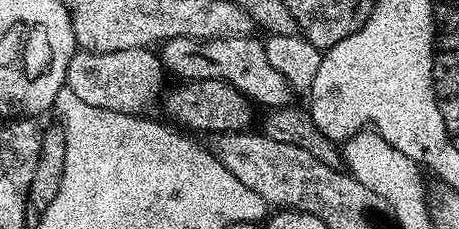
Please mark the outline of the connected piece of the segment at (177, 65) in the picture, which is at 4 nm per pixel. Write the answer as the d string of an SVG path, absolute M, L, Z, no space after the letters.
M236 35L226 39L188 39L175 37L166 39L160 44L159 54L161 63L170 76L178 75L181 81L190 79L210 79L211 81L227 81L227 85L235 85L254 104L262 105L265 109L290 106L291 88L289 83L271 65L265 52L265 44L257 37Z

